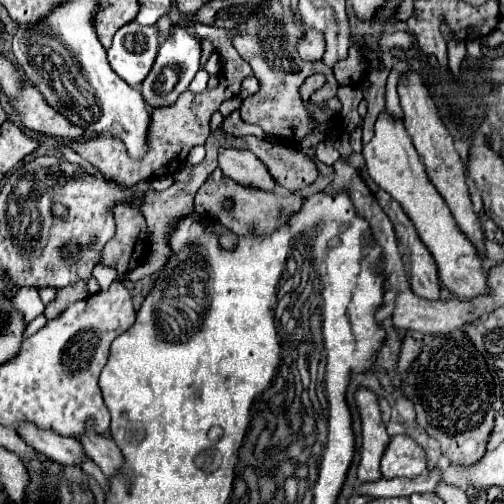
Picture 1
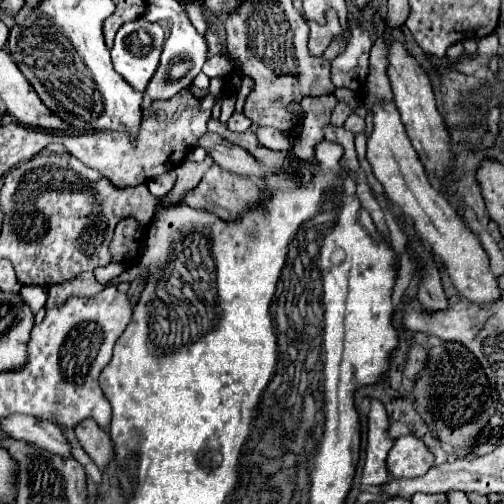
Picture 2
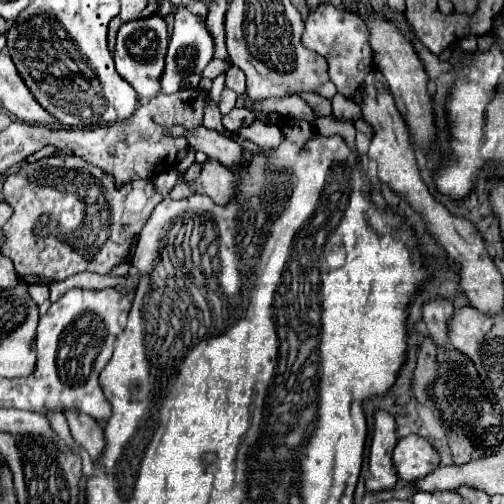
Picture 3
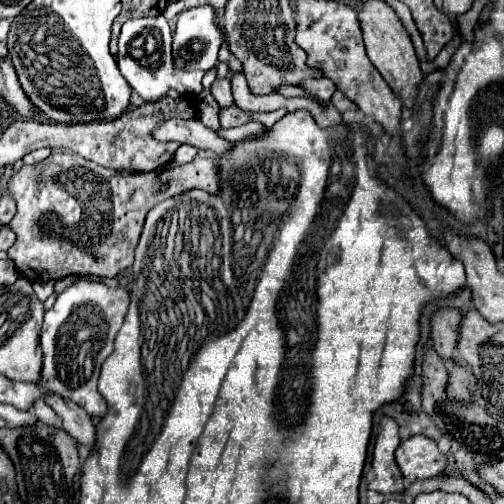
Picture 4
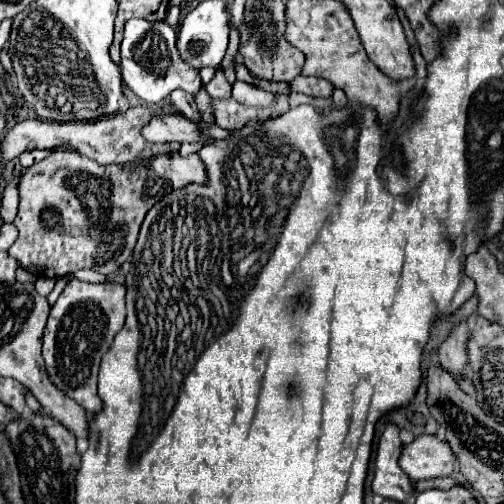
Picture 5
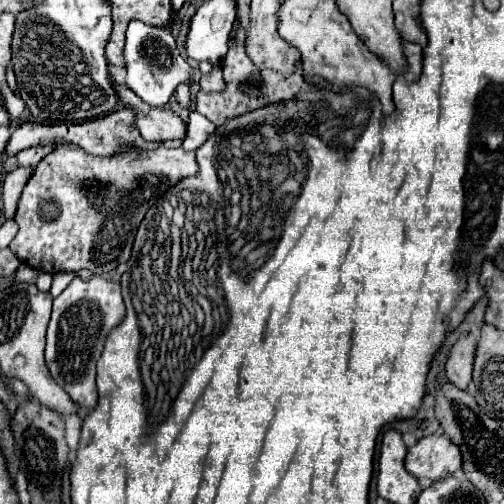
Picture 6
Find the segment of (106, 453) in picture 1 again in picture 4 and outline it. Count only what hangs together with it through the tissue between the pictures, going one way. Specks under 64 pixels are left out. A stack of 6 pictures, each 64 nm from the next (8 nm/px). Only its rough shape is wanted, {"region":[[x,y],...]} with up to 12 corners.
{"region":[[48,396],[46,404],[62,418],[62,428],[90,450],[96,426],[78,404]]}

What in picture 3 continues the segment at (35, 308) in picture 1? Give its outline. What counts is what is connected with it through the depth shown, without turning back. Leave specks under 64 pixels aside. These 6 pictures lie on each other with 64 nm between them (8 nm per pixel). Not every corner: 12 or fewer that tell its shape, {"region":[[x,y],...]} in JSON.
{"region":[[46,284],[28,286],[28,294],[42,306],[48,300]]}

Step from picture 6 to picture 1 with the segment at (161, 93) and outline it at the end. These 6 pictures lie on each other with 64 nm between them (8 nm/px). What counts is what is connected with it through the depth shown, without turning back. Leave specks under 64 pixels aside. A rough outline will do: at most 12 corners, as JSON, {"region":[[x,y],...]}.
{"region":[[124,24],[108,62],[140,86],[158,52],[158,30]]}

